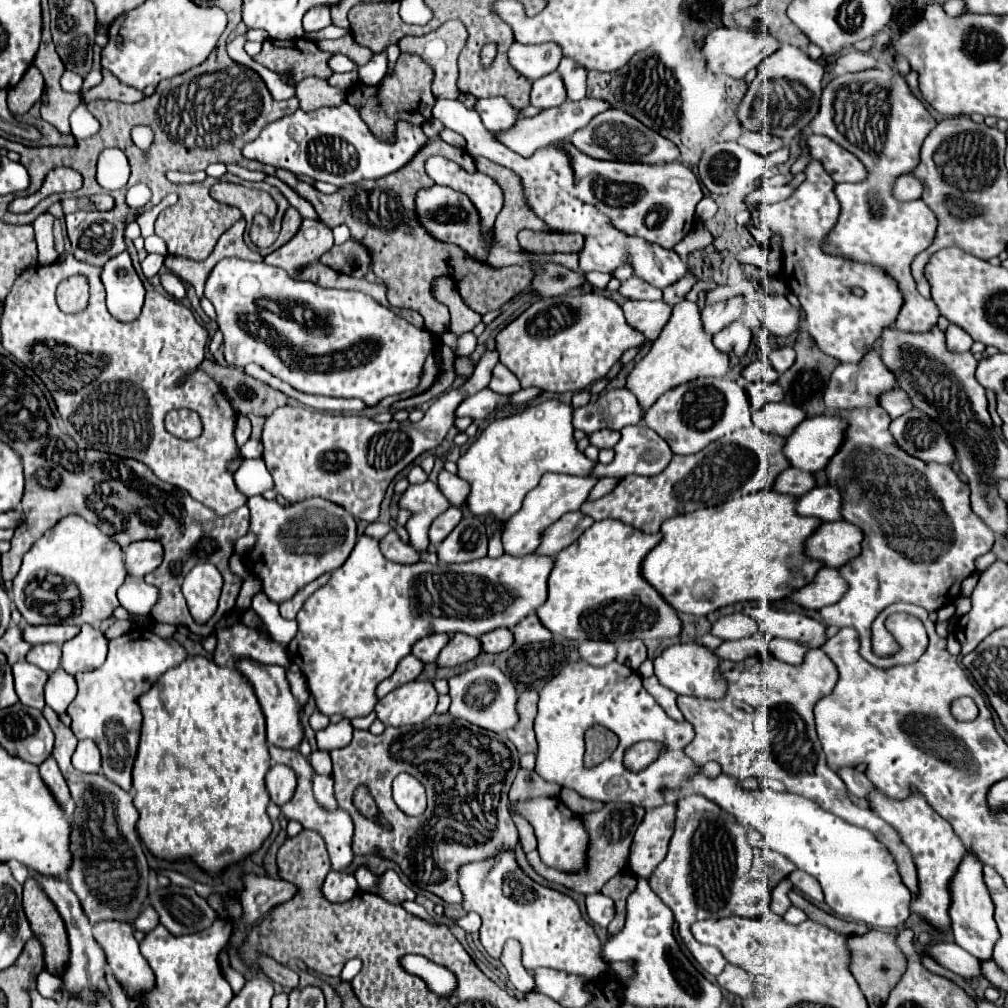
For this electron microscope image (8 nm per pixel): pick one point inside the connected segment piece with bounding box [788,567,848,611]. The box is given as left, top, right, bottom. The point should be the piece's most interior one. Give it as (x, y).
(827, 588)

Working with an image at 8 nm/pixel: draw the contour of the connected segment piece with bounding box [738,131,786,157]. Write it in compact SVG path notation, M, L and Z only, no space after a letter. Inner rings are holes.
M744 131L738 139L740 145L748 147L750 151L758 151L760 155L768 157L770 153L774 153L776 149L780 149L782 145L786 145L786 141L782 141L780 137L772 137L768 133L750 133L750 131Z

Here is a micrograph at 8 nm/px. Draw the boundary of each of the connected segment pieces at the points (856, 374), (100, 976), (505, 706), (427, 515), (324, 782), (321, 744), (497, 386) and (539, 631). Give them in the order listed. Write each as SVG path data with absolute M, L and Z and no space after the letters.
M874 347L868 355L864 355L864 359L858 363L858 365L846 365L846 363L840 363L830 381L828 381L828 387L826 387L826 393L824 393L824 403L830 411L836 411L836 409L848 409L848 407L876 407L878 403L878 395L886 389L892 389L896 385L894 381L894 375L884 367L882 359L880 359L880 353L878 353L878 347Z
M32 871L32 877L40 883L40 887L44 889L44 893L48 893L50 901L56 905L58 913L62 915L64 923L66 923L66 931L68 931L68 941L70 941L70 961L66 971L62 973L62 981L64 981L64 993L74 993L82 999L94 999L102 989L104 989L104 965L106 965L106 957L104 951L100 949L100 945L94 941L92 937L92 925L88 923L78 897L74 895L74 891L70 889L68 881L64 877L42 877L40 873Z
M478 665L470 671L464 671L450 681L450 715L458 719L466 719L472 725L478 725L480 729L488 729L494 733L504 733L512 729L518 723L518 711L516 711L516 689L512 681L496 667L496 665Z
M432 481L410 485L402 499L400 509L408 509L412 517L406 523L406 531L410 535L410 547L418 553L424 553L430 545L428 541L428 527L430 523L450 507L446 497L440 493L438 485Z
M316 775L314 777L314 799L326 811L336 811L338 809L336 801L334 801L332 777L326 777L326 775Z
M343 718L340 723L330 723L326 729L316 733L316 741L318 741L318 749L320 751L332 751L338 747L344 747L346 743L350 743L353 737L353 727L350 725L350 719Z
M502 363L492 369L492 379L490 379L490 389L496 393L516 393L520 389L518 379L510 369L506 369Z
M534 613L530 617L524 617L514 629L510 629L514 635L514 645L524 645L524 643L534 643L534 641L548 641L552 639L550 631L544 629Z

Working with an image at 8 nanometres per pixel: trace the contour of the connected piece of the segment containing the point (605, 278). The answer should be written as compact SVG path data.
M588 273L586 275L586 281L596 289L604 289L610 279L612 279L612 275L604 275L604 273Z

